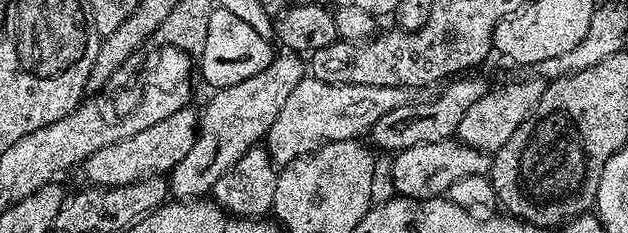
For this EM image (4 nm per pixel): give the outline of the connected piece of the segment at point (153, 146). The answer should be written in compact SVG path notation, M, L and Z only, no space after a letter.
M186 106L180 108L179 110L175 110L175 114L167 114L167 118L163 118L163 122L155 122L155 126L147 126L147 130L139 130L139 134L131 134L131 138L123 138L119 142L115 142L114 144L108 144L107 146L103 146L99 150L95 150L91 153L91 155L85 160L83 165L83 171L85 171L85 176L90 185L96 186L98 188L118 188L119 186L127 186L128 184L134 184L136 180L144 180L147 176L156 176L158 174L168 174L172 172L173 167L179 163L183 158L187 158L187 150L191 150L191 146L195 142L195 138L197 137L197 130L199 127L199 116L195 111L192 112L192 107Z

